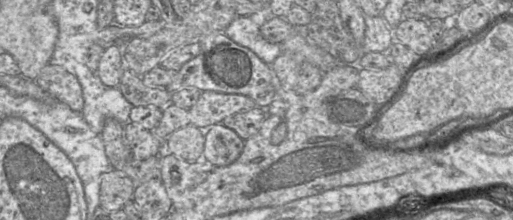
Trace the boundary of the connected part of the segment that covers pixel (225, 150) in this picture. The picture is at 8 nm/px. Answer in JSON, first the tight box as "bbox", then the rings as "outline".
{"bbox":[203,124,244,166],"outline":[[[214,124],[205,134],[203,159],[215,166],[228,166],[241,154],[244,140],[230,128]]]}

